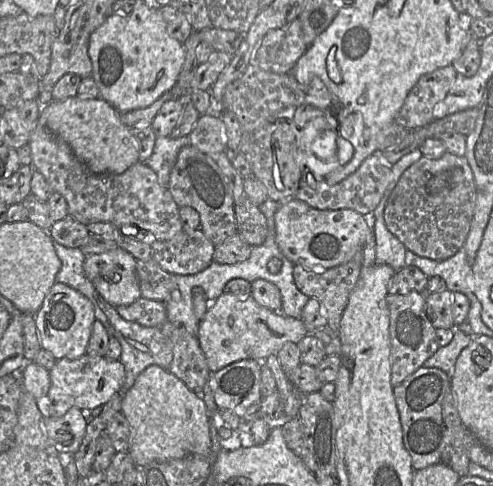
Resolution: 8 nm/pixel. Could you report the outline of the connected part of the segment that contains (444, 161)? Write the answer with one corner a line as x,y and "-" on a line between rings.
449,152
439,159
422,156
401,175
387,200
384,221
408,250
424,258
446,260
464,246
475,204
474,176
465,156

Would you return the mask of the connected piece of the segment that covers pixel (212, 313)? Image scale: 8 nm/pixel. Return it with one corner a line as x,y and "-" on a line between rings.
222,293
211,301
203,318
199,322
198,340
206,358
211,374
243,359
263,361
276,354
286,342
298,343
308,334
303,321
273,312
258,304
252,295
237,296

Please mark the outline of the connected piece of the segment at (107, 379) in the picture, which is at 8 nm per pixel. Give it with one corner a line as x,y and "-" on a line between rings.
86,354
77,360
60,359
50,371
51,386
45,400
39,400
39,408
44,415
58,418
70,409
78,408
84,413
103,407
116,394
121,394
126,371
120,360
106,356

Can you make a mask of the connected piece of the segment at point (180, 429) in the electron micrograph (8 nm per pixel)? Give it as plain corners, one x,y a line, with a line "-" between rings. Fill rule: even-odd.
157,365
147,367
123,394
121,412
130,426
129,453
136,467
188,455
212,456
209,421
203,398
167,369

